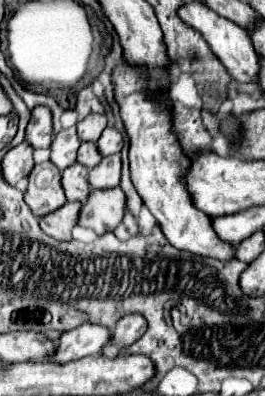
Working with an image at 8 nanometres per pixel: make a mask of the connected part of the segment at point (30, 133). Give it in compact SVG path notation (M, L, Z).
M46 105L32 109L32 119L26 127L26 139L34 149L50 147L50 143L52 143L52 113Z

